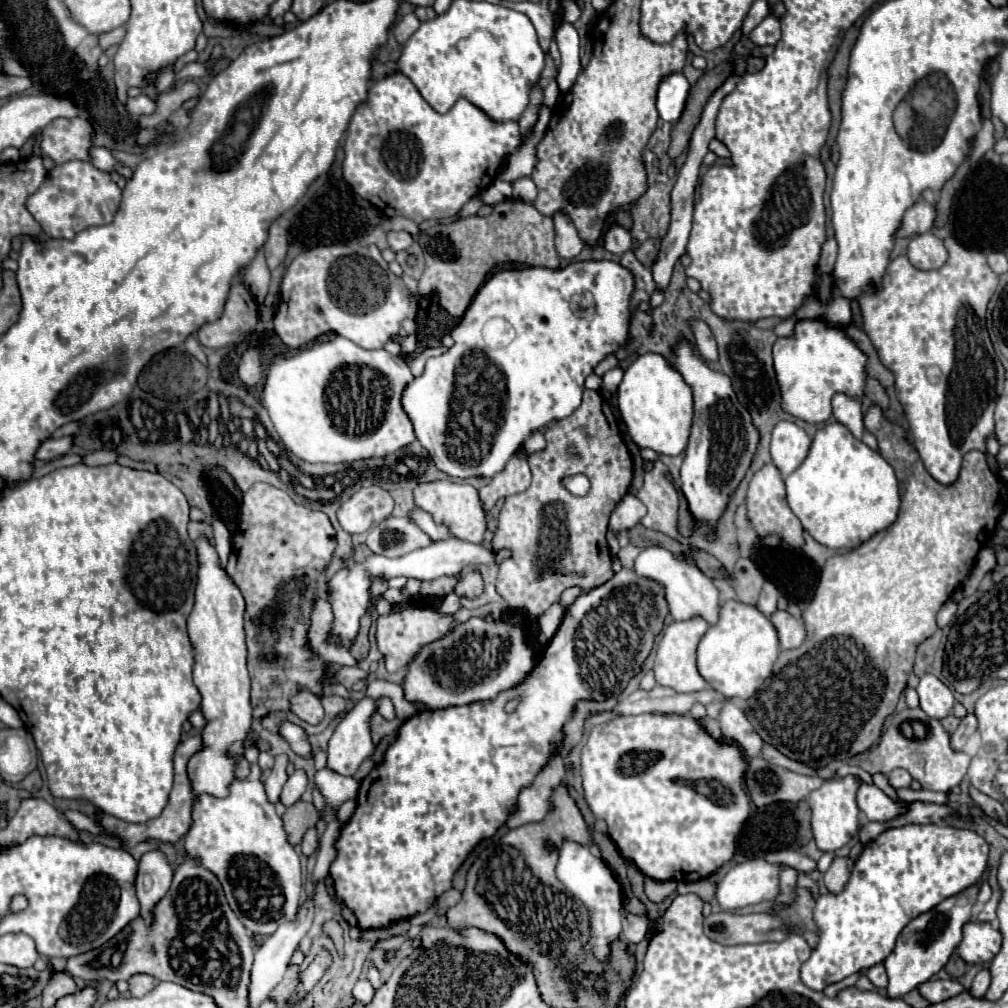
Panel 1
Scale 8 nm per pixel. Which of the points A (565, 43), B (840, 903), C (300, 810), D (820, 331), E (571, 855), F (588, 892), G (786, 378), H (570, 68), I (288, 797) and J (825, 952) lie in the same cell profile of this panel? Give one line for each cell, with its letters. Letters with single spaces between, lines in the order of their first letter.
A H
B J
C
D G
E F
I

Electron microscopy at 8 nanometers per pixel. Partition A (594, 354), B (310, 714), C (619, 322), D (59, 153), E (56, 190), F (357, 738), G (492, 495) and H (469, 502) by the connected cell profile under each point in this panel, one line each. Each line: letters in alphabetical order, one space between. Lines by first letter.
A C
B
D
E
F
G
H

